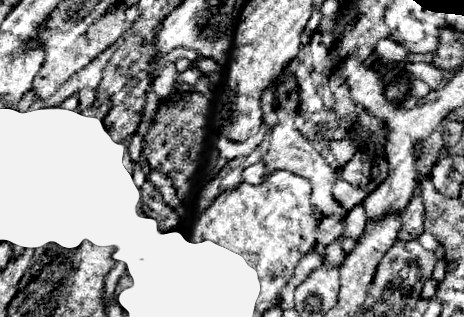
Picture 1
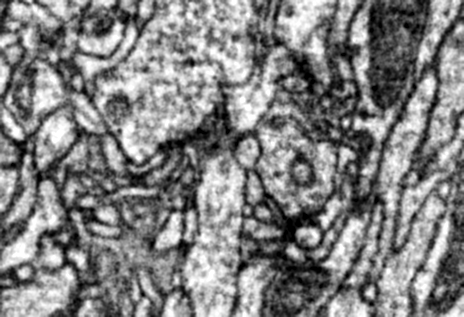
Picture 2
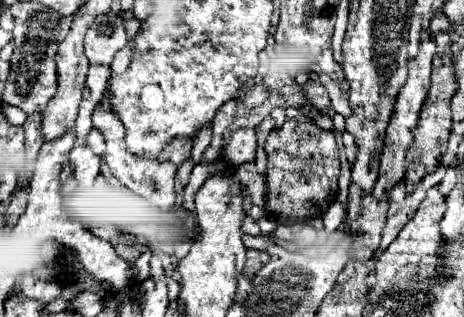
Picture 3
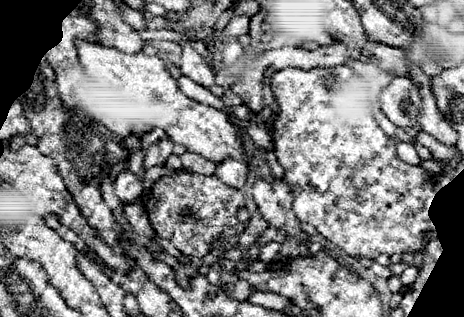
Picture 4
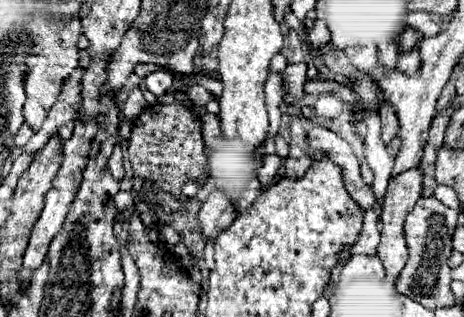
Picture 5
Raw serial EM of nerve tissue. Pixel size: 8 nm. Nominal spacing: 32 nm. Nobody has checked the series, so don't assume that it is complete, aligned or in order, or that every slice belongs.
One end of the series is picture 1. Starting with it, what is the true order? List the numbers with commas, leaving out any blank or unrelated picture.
1, 3, 5, 4, 2

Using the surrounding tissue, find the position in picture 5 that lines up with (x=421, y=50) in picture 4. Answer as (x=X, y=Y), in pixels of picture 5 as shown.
(x=419, y=269)

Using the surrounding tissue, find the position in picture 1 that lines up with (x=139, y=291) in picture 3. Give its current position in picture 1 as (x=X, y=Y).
(x=339, y=39)

